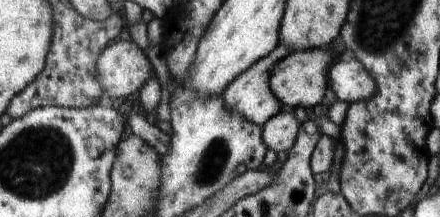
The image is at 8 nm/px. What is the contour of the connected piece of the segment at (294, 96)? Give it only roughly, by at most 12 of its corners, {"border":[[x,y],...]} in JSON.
{"border":[[330,46],[295,50],[270,69],[283,108],[309,108],[329,90],[345,55]]}

